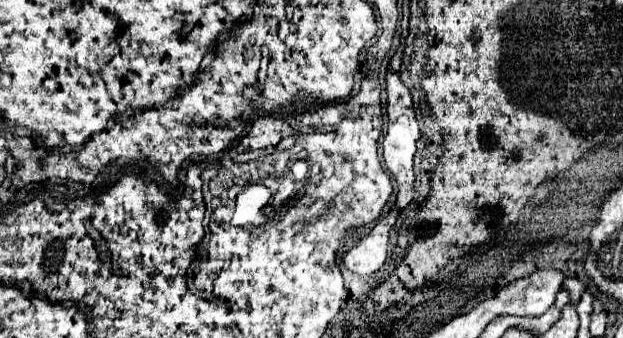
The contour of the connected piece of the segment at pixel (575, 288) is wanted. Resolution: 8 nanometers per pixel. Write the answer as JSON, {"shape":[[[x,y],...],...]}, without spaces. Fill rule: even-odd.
{"shape":[[[573,276],[573,278],[565,278],[563,280],[563,286],[565,288],[569,288],[569,294],[571,294],[571,302],[573,302],[573,298],[579,298],[581,296],[581,292],[585,292],[585,282],[581,282],[577,276]]]}

